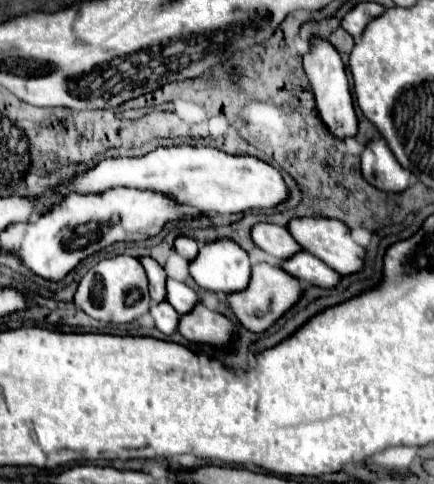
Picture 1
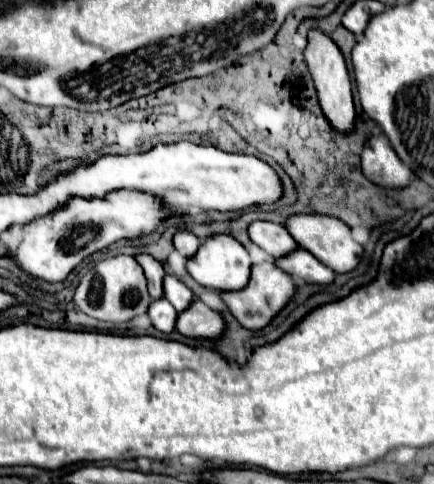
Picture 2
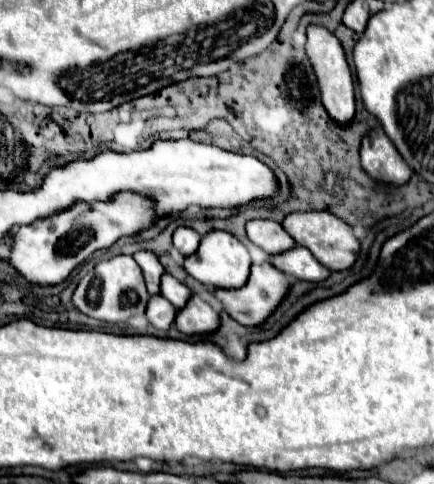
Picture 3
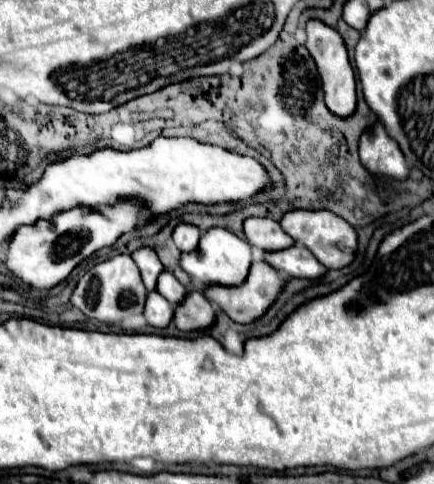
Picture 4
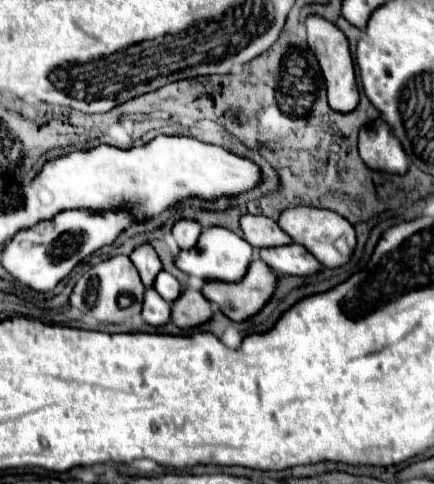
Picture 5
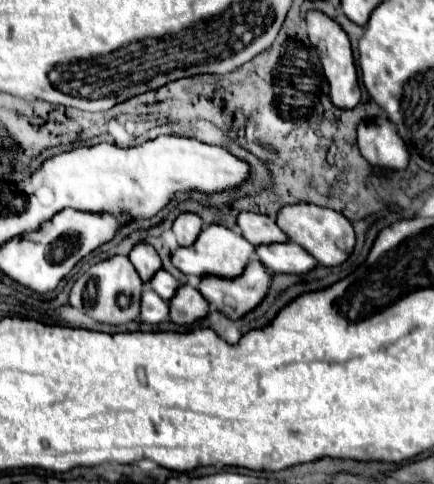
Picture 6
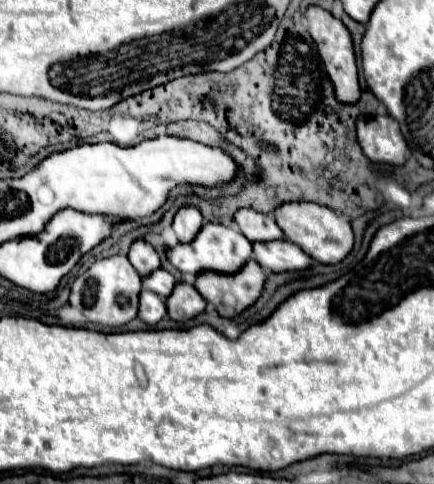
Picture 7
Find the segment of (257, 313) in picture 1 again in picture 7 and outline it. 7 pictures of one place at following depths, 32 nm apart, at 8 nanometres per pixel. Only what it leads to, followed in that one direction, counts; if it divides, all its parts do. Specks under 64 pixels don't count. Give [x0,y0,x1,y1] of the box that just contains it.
[194,260,266,318]

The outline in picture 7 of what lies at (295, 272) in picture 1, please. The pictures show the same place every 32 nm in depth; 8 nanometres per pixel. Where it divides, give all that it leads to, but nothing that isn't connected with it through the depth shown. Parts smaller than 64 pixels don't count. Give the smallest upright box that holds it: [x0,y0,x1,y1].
[252,240,312,274]

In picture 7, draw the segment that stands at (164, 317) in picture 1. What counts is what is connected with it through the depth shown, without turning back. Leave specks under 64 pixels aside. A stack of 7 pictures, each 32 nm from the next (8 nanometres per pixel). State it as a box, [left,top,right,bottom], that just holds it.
[138,290,166,326]

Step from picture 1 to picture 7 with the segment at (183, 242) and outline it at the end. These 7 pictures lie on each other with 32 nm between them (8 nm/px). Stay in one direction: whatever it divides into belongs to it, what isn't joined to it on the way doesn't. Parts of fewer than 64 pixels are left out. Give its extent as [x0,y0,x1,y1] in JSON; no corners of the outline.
[172,204,204,242]

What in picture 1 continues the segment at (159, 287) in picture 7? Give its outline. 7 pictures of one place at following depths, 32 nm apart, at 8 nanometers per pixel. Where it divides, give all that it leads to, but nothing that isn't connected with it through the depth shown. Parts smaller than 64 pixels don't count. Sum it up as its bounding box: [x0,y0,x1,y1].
[166,278,198,314]

